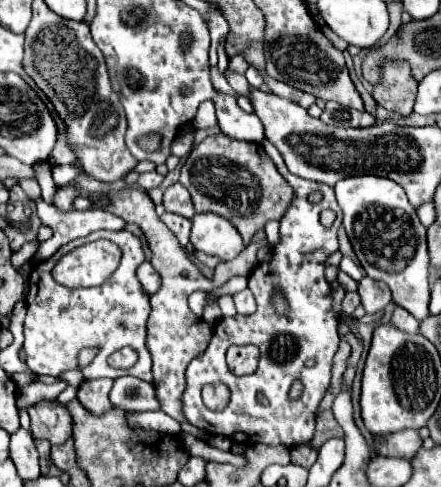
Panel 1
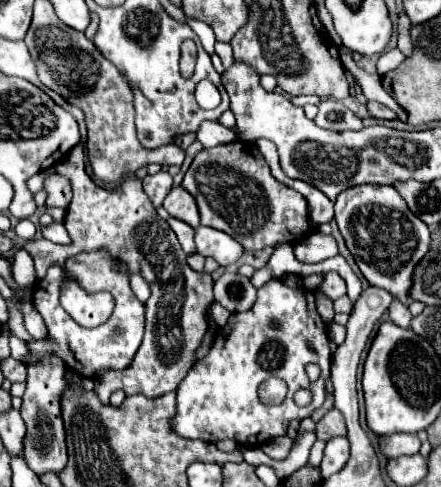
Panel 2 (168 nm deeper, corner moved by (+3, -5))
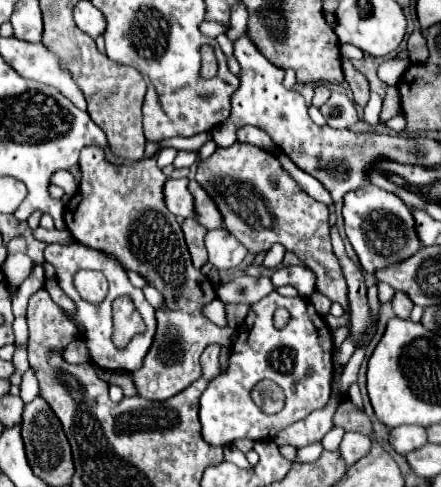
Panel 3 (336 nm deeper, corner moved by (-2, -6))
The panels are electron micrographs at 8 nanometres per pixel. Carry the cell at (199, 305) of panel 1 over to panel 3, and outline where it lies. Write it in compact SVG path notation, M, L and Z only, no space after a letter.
M273 244L273 246L271 246L271 250L265 254L263 266L265 266L265 268L275 268L275 266L279 266L279 264L281 264L283 256L285 256L285 248L283 248L281 244Z

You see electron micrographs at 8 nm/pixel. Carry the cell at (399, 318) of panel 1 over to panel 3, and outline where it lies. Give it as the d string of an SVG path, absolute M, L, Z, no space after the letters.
M395 292L393 300L391 300L391 306L393 306L393 312L399 318L409 318L409 314L413 310L413 302L409 300L409 296L405 292Z

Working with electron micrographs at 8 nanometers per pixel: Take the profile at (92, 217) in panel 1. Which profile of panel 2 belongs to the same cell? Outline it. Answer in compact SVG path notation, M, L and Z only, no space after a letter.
M50 223L46 227L42 227L42 235L44 239L52 241L52 243L70 243L70 237L68 237L68 231L64 227L64 223Z

